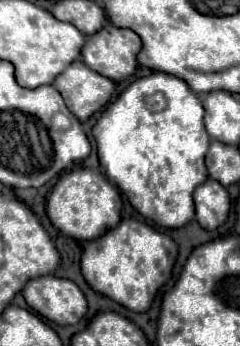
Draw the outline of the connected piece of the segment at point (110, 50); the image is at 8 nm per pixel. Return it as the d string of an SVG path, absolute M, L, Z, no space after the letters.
M109 22L87 38L81 54L91 70L113 82L121 82L135 72L139 50L141 38L133 30L117 28Z

